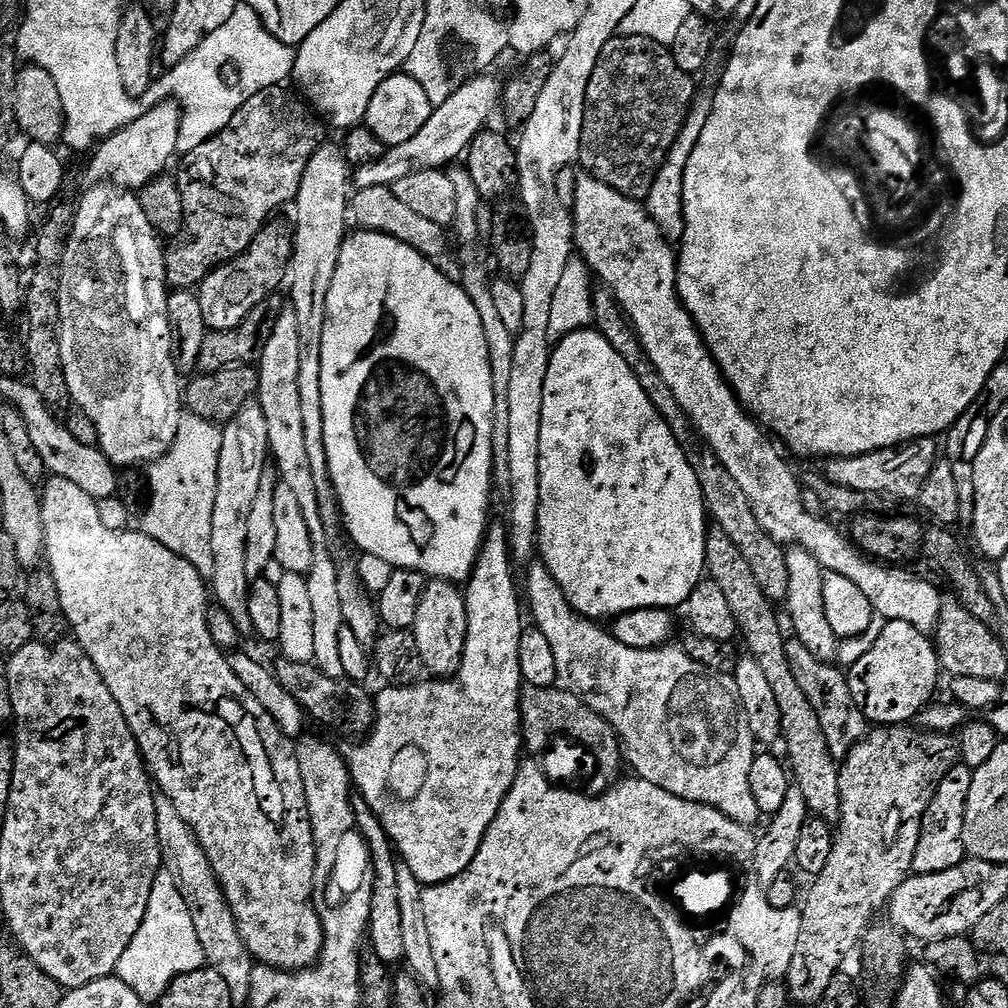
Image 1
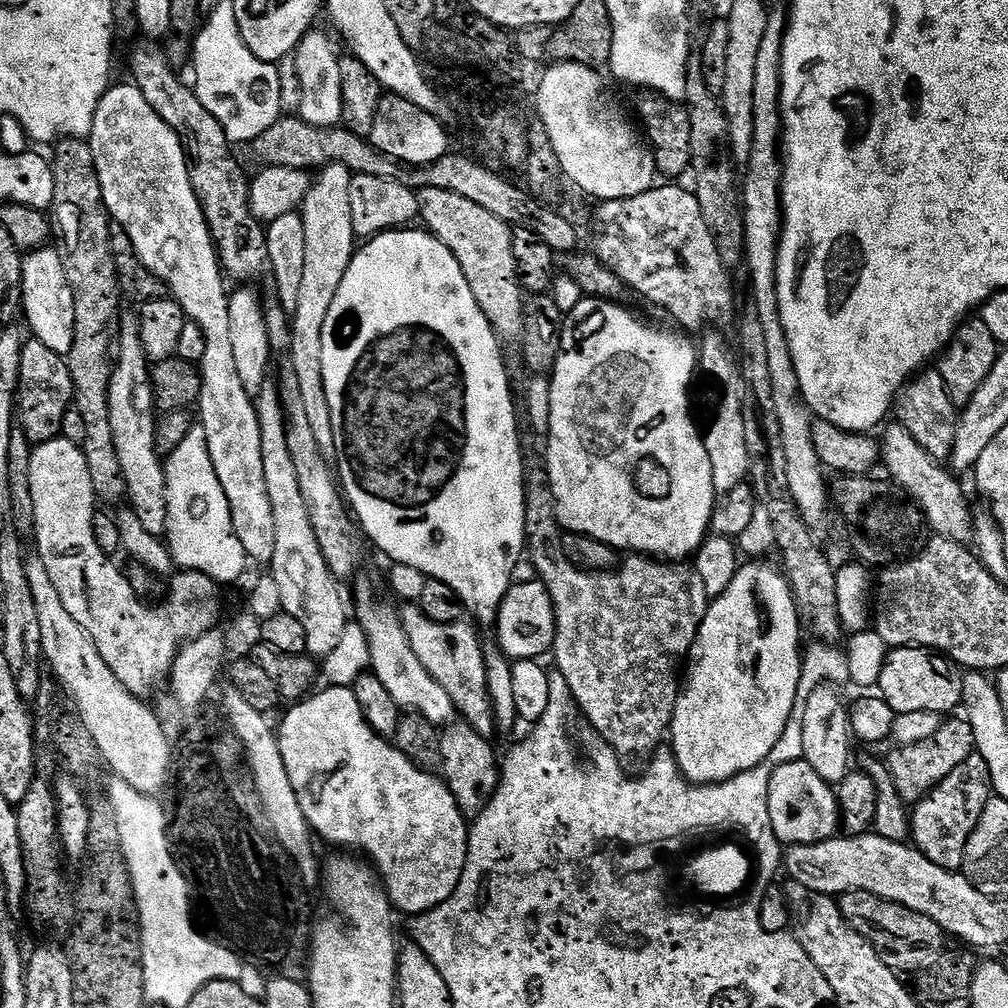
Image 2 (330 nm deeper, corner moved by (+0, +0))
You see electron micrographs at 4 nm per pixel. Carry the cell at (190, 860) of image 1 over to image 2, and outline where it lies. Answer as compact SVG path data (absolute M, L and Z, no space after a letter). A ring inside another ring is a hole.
M29 559L25 572L37 610L43 659L49 669L52 667L57 682L69 696L65 697L82 722L86 722L86 730L90 730L90 738L94 738L98 746L101 761L112 767L111 775L115 779L128 783L134 790L159 793L159 788L170 780L173 745L157 716L157 709L147 708L141 697L132 696L122 682L114 678L114 672L102 662L102 654L98 654L98 646L94 646L90 634L86 634L86 630L70 618L66 606L62 606L62 598L58 598L58 590L54 590L54 582L50 582L50 574L46 574L41 560Z

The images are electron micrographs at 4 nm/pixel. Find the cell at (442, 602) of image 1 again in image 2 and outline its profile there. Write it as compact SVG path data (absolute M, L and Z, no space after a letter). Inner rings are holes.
M466 722L456 723L449 723L439 733L439 767L444 768L442 779L454 794L465 817L475 818L487 806L488 799L496 793L497 782L500 781L498 756L496 760L496 752L492 749L493 741L489 737L480 736L478 730L474 730Z

